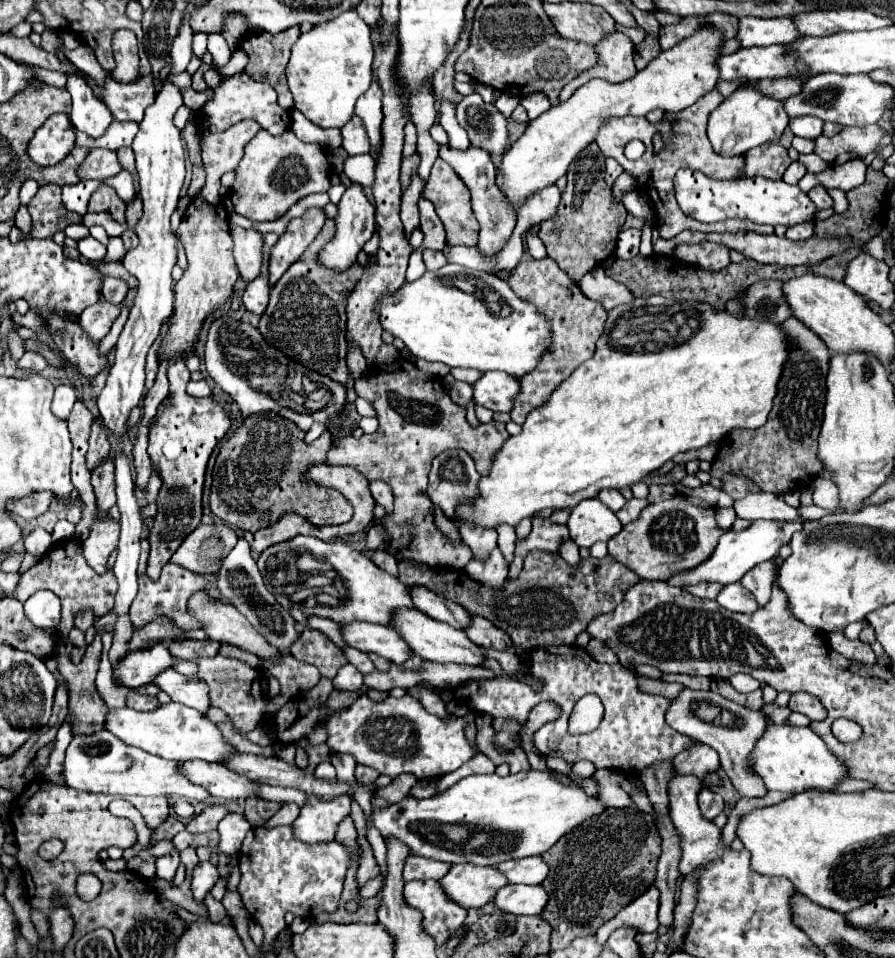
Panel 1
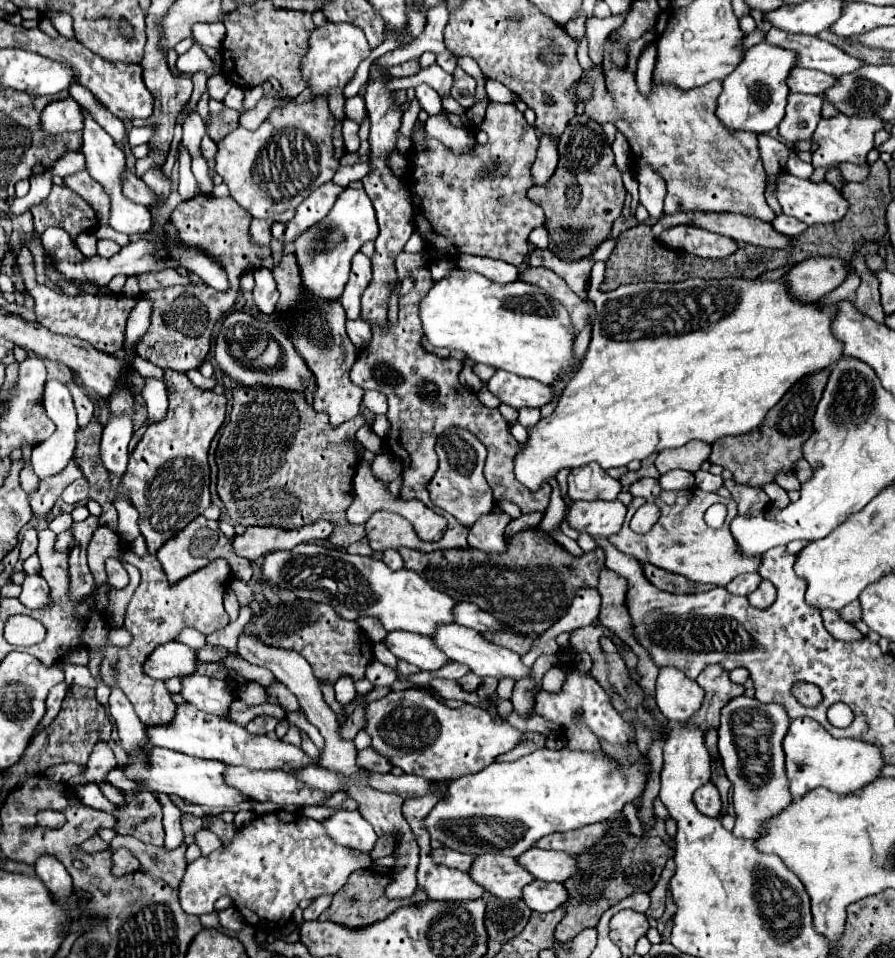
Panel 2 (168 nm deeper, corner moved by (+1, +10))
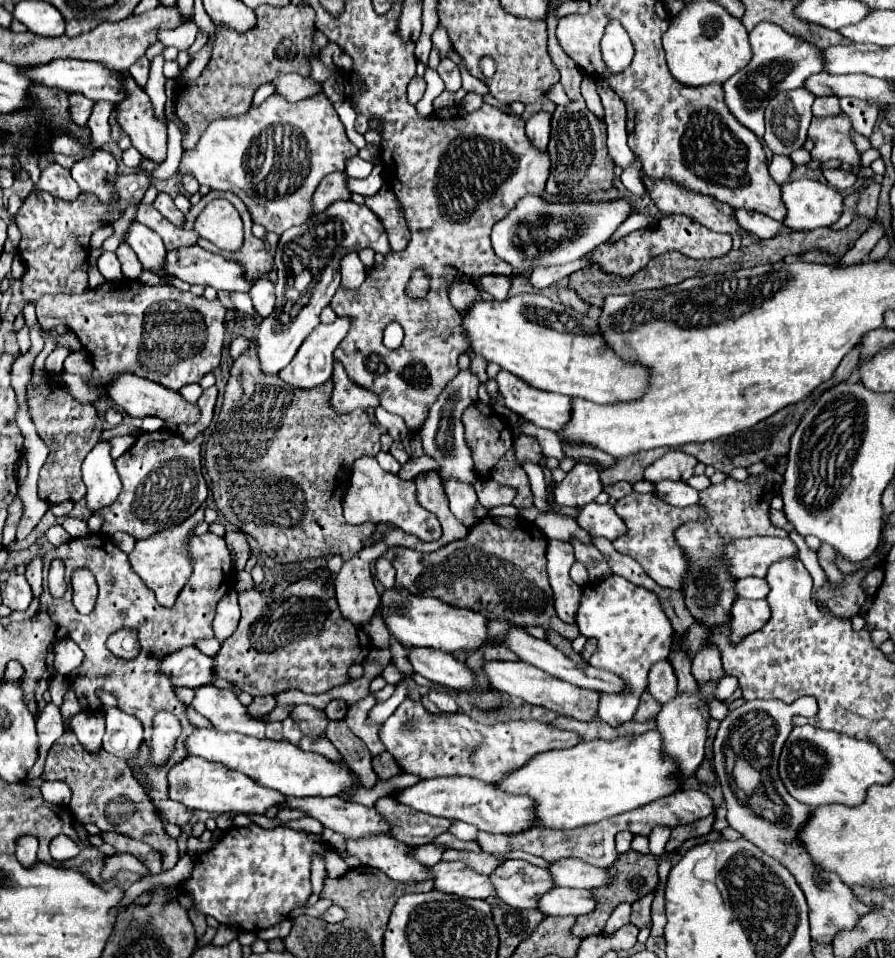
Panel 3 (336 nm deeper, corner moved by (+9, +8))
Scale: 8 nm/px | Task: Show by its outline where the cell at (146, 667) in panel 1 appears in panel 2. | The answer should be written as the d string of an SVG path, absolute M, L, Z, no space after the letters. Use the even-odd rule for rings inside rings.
M173 640L159 644L151 656L143 662L143 672L157 680L167 680L173 676L193 674L195 670L195 650Z

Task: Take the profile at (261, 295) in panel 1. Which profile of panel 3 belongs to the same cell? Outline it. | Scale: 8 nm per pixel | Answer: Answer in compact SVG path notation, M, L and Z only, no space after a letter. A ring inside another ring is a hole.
M269 278L259 280L259 284L255 284L255 288L251 288L249 294L251 294L255 310L261 318L267 318L273 314L273 310L275 310L275 286L271 284Z

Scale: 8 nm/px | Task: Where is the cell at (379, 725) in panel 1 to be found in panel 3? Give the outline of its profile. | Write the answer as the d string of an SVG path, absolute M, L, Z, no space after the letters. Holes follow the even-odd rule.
M405 698L383 724L381 740L385 748L395 756L403 772L421 778L473 776L485 782L503 780L541 752L555 748L573 748L575 744L583 742L577 732L559 730L553 724L539 720L499 722L493 726L485 726L465 714L433 716L423 708L421 702L413 702L409 698Z

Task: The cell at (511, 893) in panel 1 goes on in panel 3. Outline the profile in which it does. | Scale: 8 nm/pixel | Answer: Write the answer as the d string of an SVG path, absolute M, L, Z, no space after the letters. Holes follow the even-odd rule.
M553 888L539 900L539 910L547 916L583 916L595 910L595 896L591 890L577 888Z

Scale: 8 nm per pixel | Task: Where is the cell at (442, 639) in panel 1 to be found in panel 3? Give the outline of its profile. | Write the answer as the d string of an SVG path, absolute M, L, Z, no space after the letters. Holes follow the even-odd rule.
M521 660L519 662L485 662L485 672L495 690L511 694L511 696L519 696L527 704L547 708L559 716L575 718L579 722L591 722L597 716L597 708L599 708L599 700L601 700L599 692L583 690L575 684L559 680L527 662L521 662Z

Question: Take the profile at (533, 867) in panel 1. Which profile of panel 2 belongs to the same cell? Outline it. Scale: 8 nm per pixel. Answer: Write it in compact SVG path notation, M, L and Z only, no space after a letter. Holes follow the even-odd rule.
M531 848L515 860L533 878L539 878L545 882L563 882L563 878L569 878L571 874L575 874L575 858L567 852Z

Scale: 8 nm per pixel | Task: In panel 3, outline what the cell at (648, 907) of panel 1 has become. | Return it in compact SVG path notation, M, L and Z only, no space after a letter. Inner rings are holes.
M621 904L619 908L615 908L615 912L611 914L611 918L607 920L607 926L605 926L605 932L615 932L619 930L621 926L625 926L629 922L629 914L631 914L631 906L629 904Z

